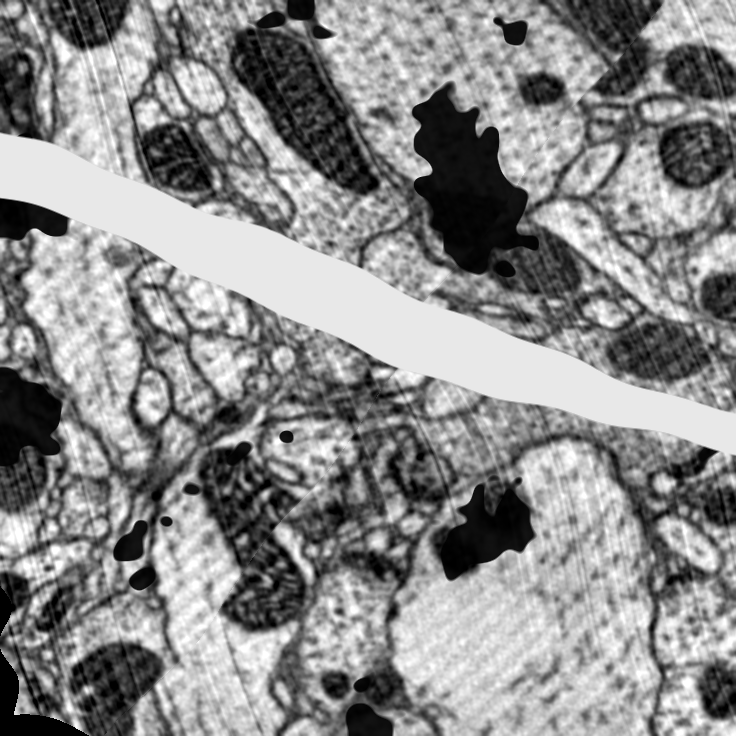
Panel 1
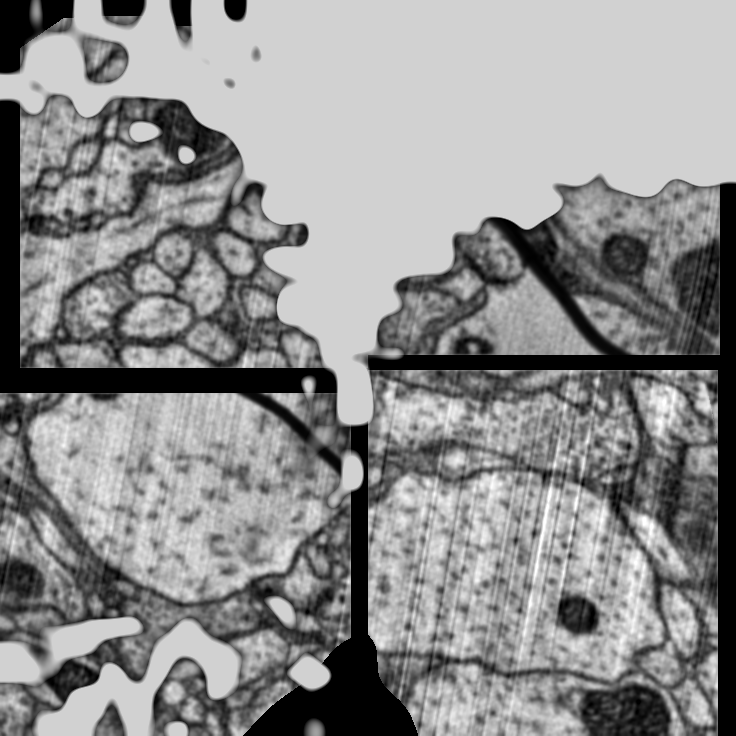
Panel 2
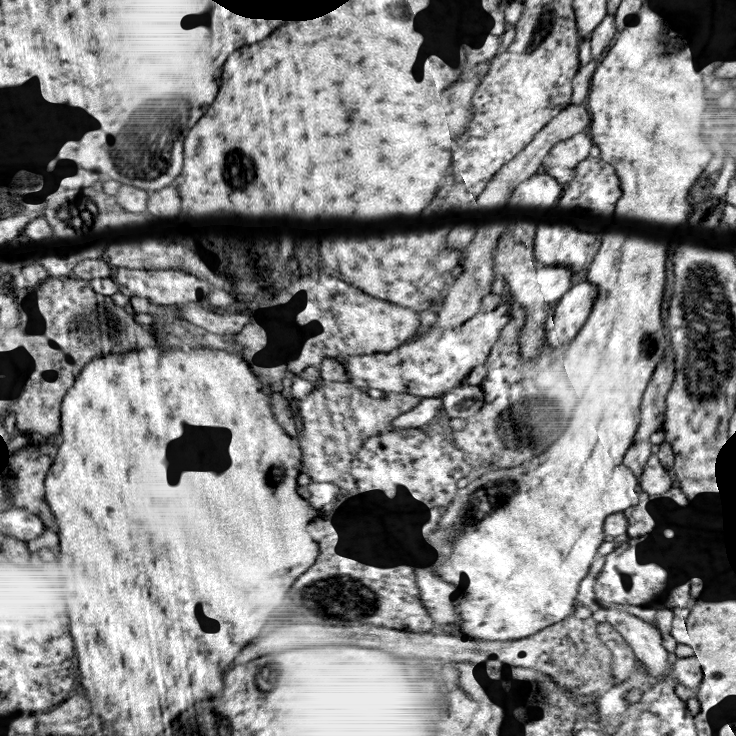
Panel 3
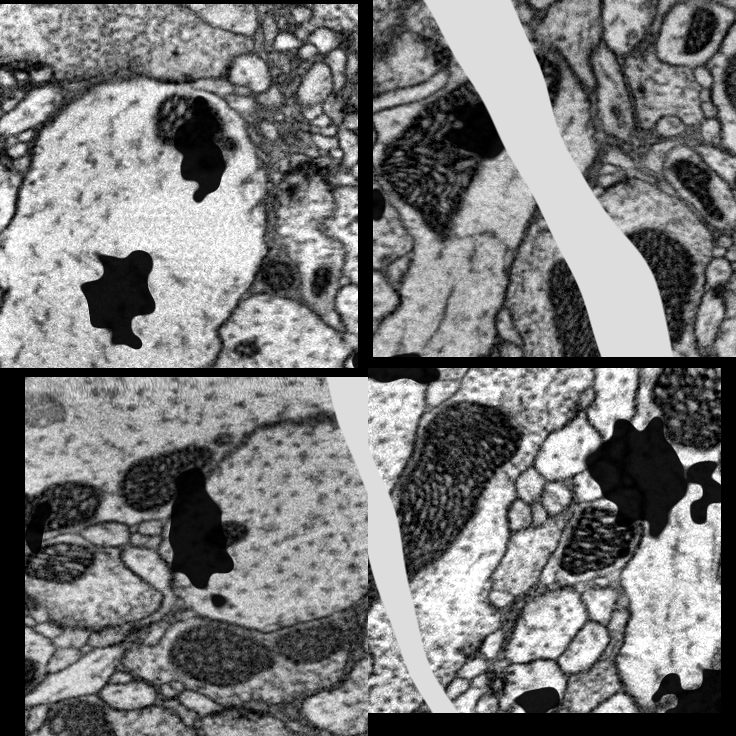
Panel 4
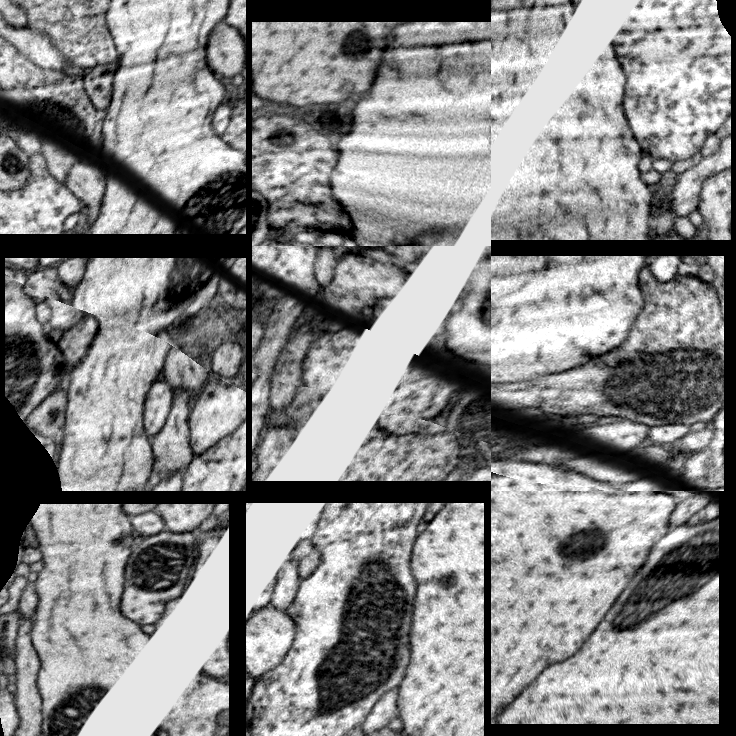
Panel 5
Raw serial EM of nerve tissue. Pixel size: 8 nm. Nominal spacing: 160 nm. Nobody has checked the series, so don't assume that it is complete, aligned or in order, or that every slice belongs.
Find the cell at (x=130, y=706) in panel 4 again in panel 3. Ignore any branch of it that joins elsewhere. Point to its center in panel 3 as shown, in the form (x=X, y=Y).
(x=166, y=286)

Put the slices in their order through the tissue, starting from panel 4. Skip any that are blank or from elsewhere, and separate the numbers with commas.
4, 1, 5, 3, 2

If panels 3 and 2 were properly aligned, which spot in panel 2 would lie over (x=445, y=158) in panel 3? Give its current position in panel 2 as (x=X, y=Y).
(x=461, y=483)

